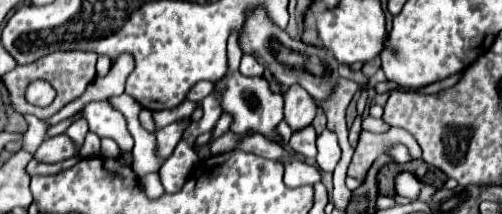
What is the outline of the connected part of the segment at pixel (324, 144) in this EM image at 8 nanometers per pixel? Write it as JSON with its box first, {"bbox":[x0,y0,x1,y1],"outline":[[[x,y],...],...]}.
{"bbox":[316,131,340,171],"outline":[[[324,131],[318,137],[318,155],[316,155],[316,163],[322,171],[332,171],[336,167],[340,159],[340,147],[338,147],[338,139],[332,131]]]}

